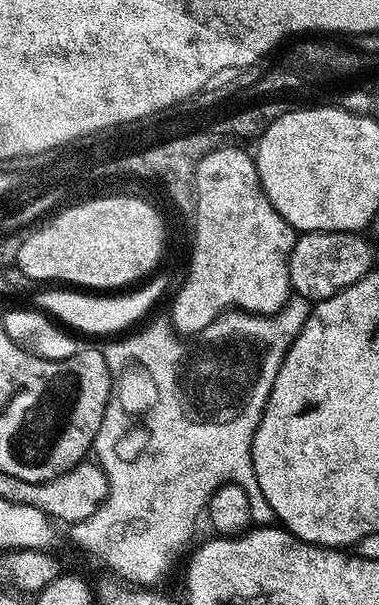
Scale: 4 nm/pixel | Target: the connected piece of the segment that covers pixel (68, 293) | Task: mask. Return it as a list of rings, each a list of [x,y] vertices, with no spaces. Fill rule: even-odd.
[[[153,278],[143,281],[141,285],[129,292],[114,292],[109,296],[102,292],[79,292],[74,288],[54,288],[58,290],[44,291],[39,296],[36,306],[38,310],[53,316],[63,327],[71,331],[81,332],[83,335],[110,334],[106,336],[114,336],[119,332],[129,331],[131,329],[129,326],[133,322],[141,323],[143,321],[141,318],[153,308],[154,301],[165,292],[165,284],[160,279]],[[78,330],[83,330],[83,332]],[[117,330],[122,331],[117,332]]]

